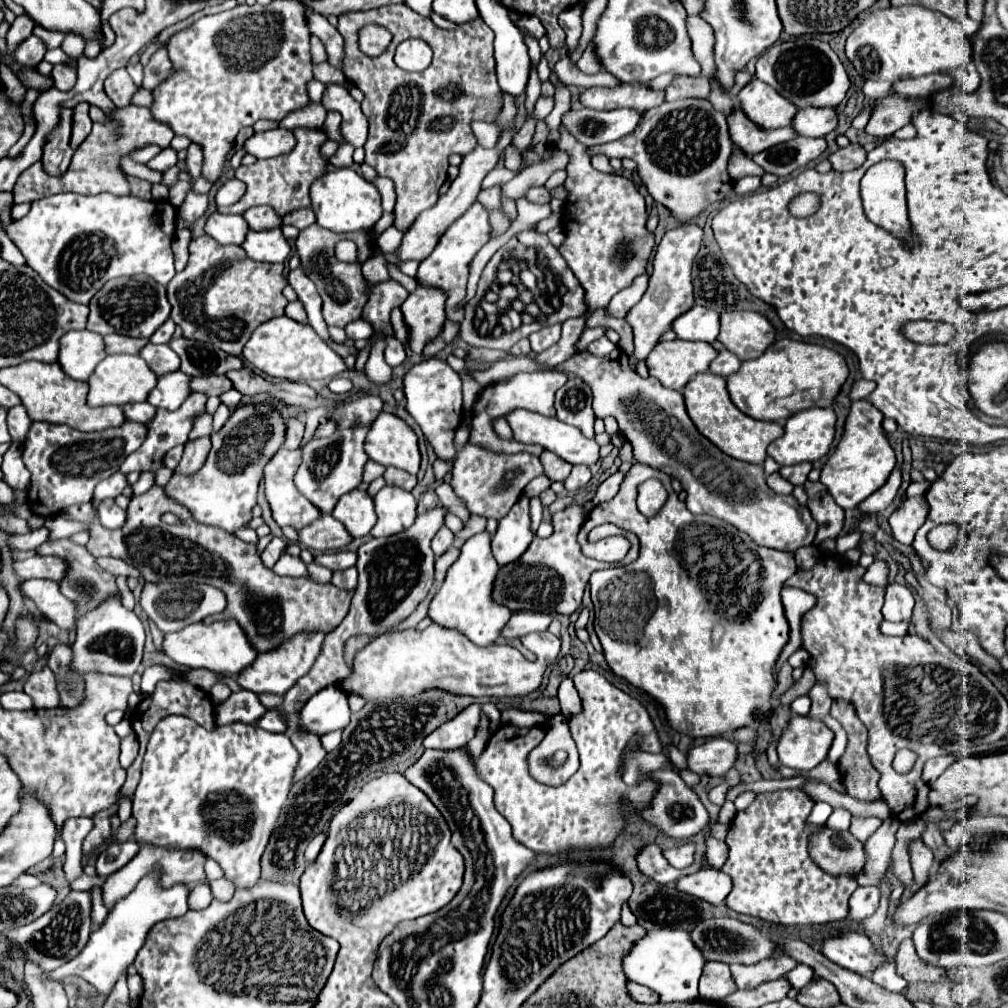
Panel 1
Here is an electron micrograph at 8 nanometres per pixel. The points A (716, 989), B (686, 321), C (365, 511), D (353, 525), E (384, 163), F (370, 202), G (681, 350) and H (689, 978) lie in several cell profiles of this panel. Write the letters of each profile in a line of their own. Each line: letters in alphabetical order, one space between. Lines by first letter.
A
B
C D
E
F
G
H

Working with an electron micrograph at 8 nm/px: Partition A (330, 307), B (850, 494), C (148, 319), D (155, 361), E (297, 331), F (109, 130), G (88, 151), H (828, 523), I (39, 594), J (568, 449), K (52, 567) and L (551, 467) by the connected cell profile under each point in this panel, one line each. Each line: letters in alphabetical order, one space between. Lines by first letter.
A
B
C
D
E
F G
H
I
J
K
L

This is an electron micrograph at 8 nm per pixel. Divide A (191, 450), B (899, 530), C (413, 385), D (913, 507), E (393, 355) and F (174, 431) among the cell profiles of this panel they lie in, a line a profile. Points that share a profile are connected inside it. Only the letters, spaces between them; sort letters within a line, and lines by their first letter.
A
B D
C
E
F

